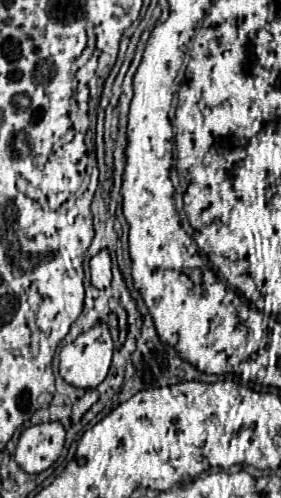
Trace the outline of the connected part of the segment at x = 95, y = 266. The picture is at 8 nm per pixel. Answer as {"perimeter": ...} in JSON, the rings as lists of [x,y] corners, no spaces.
{"perimeter":[[[107,248],[99,250],[99,252],[91,258],[89,268],[91,268],[91,282],[93,282],[97,288],[109,287],[112,280],[112,261],[111,254],[109,254]]]}

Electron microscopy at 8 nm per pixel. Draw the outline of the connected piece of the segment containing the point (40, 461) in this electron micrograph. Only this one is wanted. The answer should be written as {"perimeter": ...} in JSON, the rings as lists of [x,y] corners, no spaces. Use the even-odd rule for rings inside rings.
{"perimeter":[[[59,422],[35,424],[27,428],[17,440],[15,460],[25,472],[39,474],[61,456],[63,444],[65,430]]]}

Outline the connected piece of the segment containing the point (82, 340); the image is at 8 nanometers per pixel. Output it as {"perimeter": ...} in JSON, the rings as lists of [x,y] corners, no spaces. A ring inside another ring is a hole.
{"perimeter":[[[99,324],[83,332],[73,344],[61,348],[59,374],[75,388],[97,388],[109,370],[113,356],[113,340],[109,330]]]}

